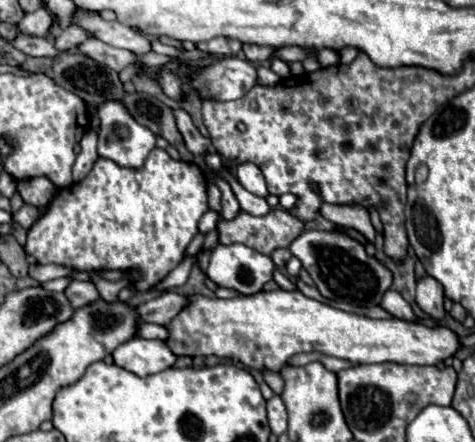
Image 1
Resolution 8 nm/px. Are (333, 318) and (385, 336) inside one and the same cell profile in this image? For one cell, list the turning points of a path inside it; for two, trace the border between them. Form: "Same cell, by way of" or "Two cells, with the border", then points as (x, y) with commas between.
Same cell, by way of (369, 339)

